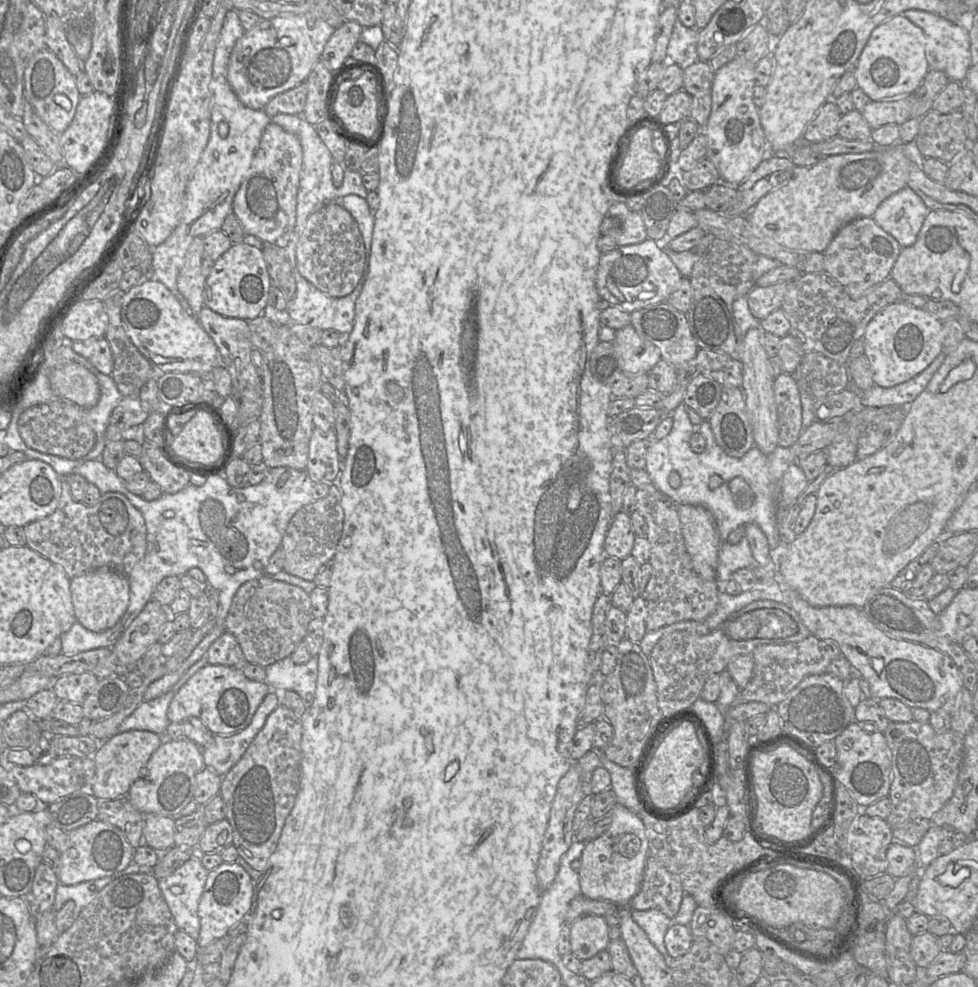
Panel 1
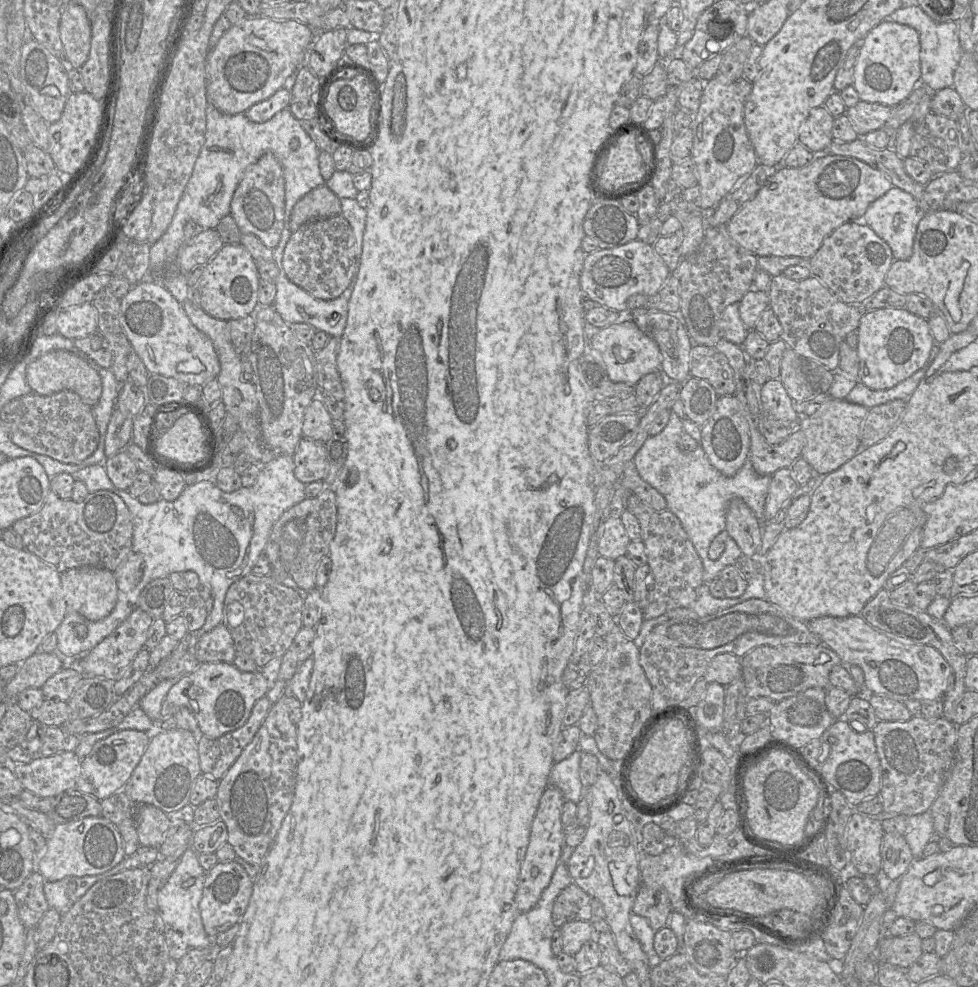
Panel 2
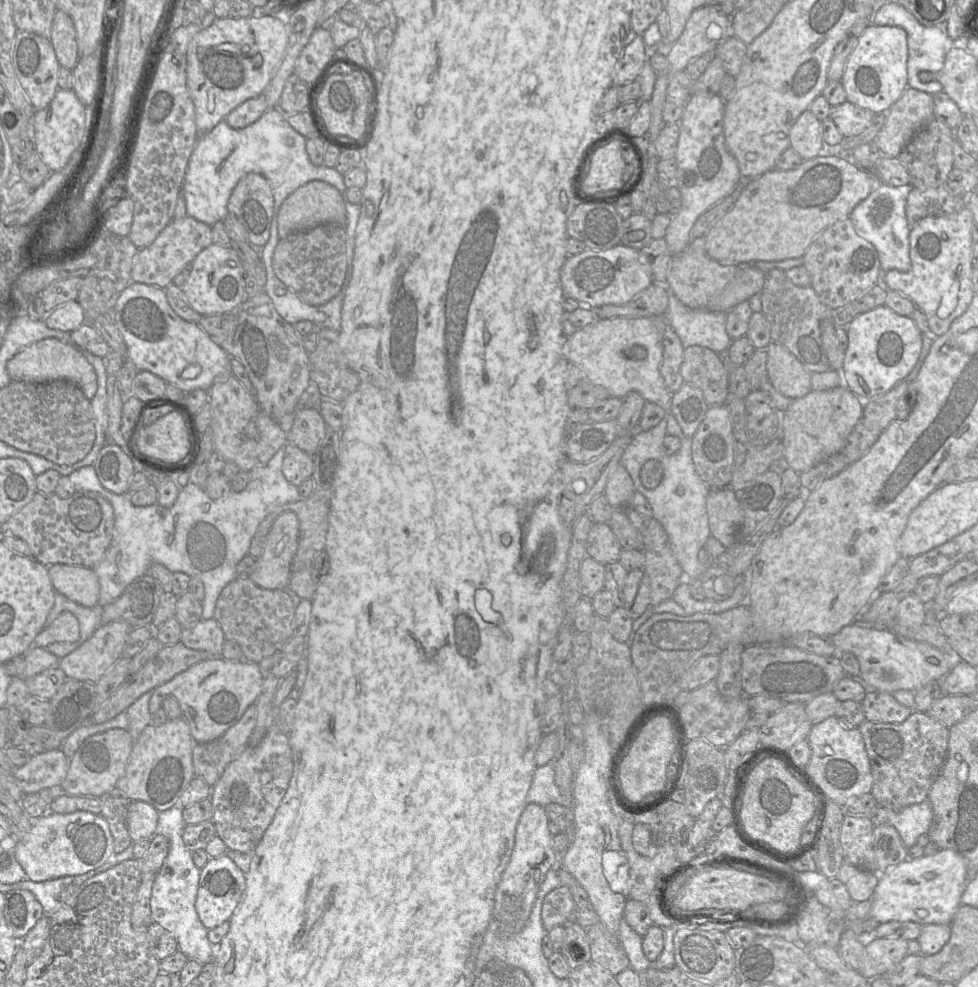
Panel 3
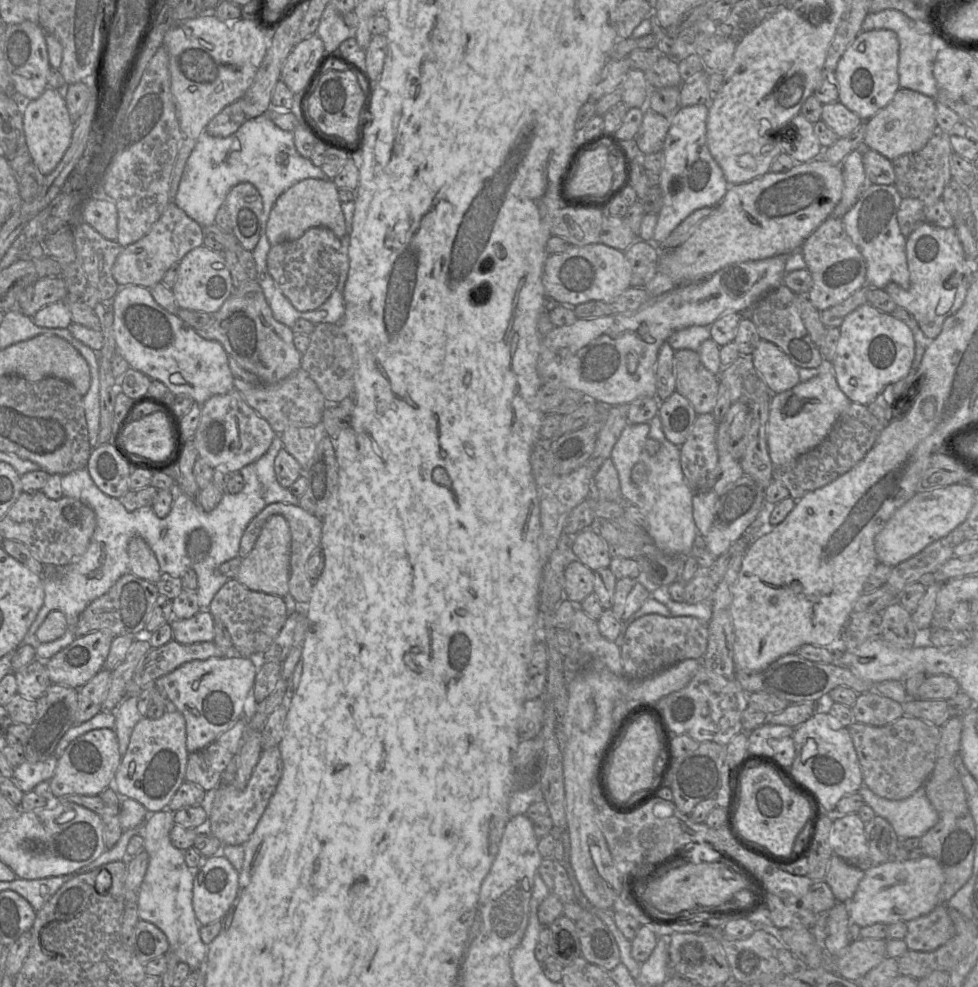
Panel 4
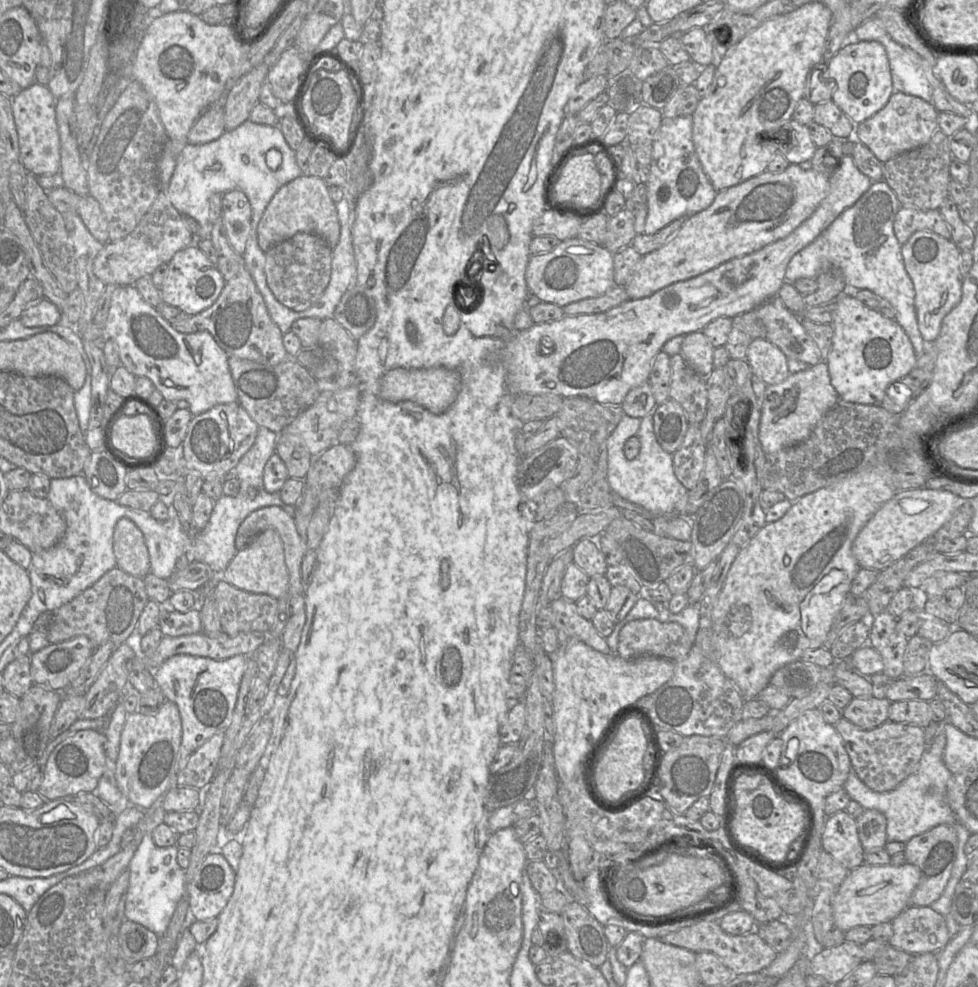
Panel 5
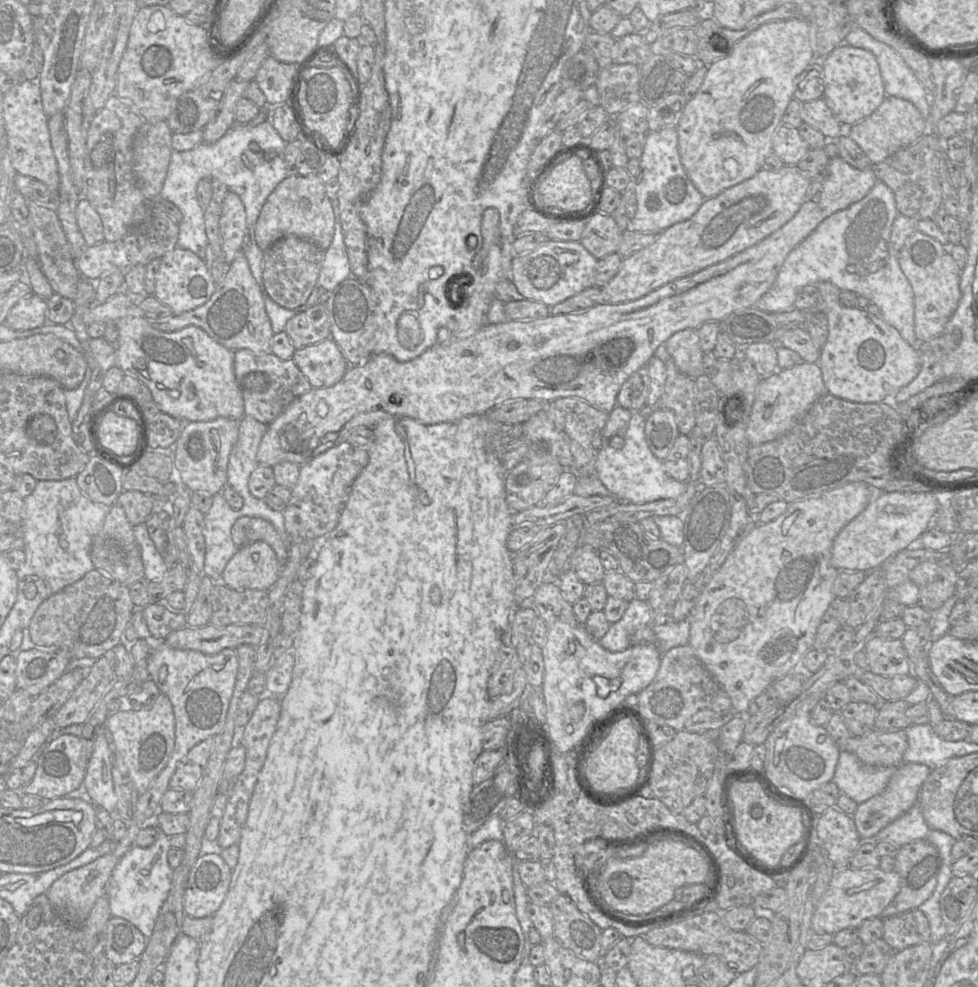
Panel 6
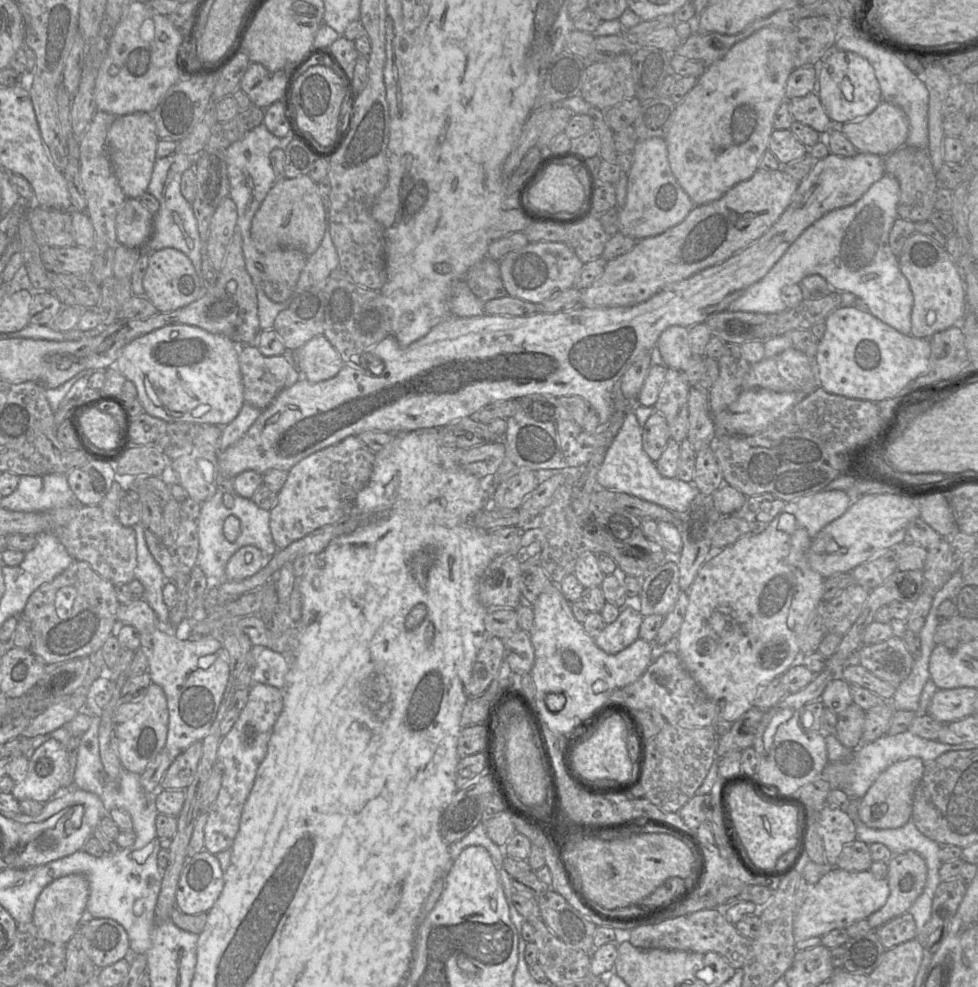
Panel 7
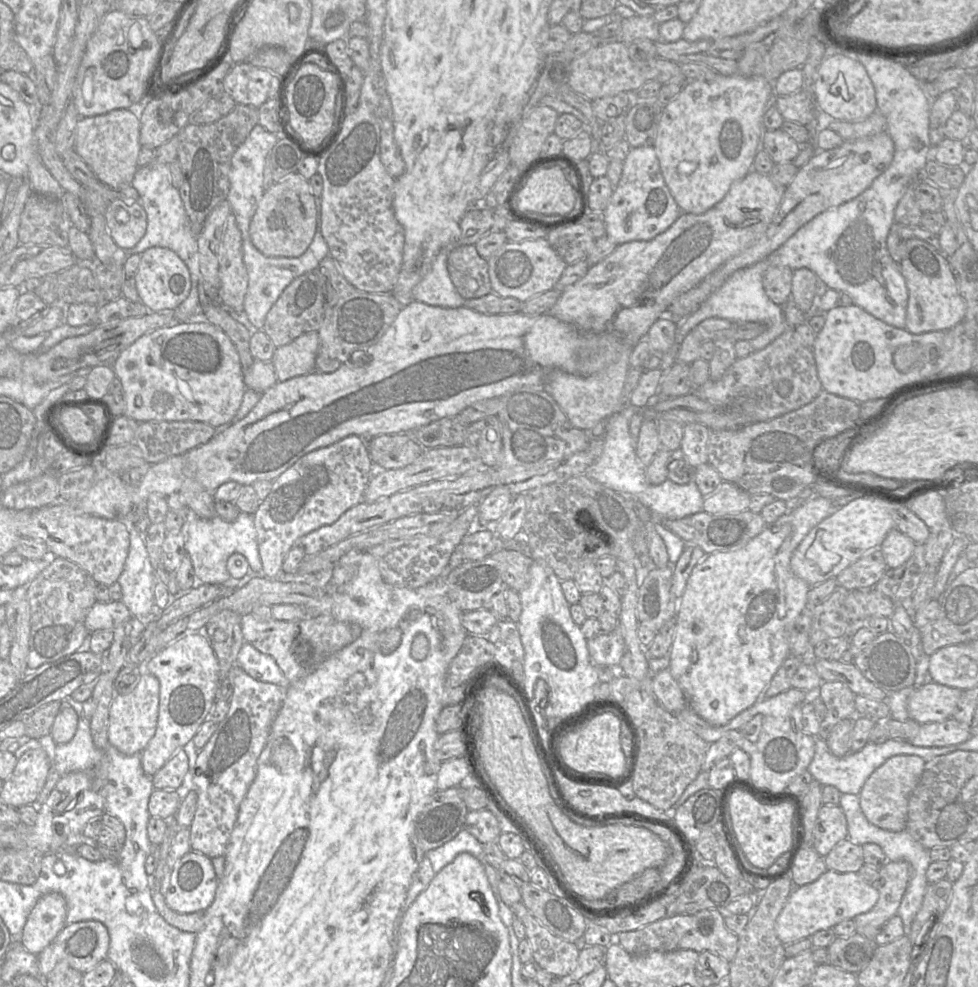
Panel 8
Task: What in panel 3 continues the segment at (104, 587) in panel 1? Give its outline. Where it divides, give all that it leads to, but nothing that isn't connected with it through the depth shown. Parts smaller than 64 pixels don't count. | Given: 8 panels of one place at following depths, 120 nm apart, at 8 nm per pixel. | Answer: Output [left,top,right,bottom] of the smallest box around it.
[46,564,100,607]

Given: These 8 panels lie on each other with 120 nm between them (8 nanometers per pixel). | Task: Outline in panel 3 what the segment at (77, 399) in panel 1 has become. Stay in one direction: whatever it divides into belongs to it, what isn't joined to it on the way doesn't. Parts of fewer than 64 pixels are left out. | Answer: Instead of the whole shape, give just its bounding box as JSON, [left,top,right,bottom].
[6,338,98,400]

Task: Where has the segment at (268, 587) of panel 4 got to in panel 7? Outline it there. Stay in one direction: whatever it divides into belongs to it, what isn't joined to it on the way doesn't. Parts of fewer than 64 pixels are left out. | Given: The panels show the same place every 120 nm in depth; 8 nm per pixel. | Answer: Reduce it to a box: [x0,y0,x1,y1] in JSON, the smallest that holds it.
[225,546,267,581]

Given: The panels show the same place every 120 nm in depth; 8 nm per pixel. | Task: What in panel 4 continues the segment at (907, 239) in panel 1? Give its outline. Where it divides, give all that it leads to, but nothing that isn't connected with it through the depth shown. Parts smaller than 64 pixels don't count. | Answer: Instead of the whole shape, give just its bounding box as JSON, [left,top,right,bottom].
[841,184,910,289]

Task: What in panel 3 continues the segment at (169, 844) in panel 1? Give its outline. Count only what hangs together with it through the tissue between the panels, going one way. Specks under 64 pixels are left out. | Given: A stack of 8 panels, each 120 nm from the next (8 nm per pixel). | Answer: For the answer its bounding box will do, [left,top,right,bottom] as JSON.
[127,801,159,843]

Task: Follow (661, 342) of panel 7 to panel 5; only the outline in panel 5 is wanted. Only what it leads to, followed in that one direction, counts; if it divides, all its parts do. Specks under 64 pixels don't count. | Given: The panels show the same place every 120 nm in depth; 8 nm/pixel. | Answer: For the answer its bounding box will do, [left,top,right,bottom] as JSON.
[680,331,715,377]

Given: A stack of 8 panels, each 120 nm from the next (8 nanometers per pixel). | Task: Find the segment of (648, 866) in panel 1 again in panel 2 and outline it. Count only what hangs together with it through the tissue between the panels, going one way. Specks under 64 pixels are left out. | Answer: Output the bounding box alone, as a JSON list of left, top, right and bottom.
[632,884,673,932]

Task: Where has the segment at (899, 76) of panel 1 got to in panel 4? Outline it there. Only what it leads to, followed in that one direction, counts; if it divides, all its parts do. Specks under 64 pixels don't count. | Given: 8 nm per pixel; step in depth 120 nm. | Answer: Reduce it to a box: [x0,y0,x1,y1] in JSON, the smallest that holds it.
[834,29,900,121]

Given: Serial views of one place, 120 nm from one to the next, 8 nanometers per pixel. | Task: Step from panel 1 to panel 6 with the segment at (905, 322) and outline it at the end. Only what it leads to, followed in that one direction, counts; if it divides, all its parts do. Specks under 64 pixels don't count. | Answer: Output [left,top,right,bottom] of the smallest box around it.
[818,282,920,403]

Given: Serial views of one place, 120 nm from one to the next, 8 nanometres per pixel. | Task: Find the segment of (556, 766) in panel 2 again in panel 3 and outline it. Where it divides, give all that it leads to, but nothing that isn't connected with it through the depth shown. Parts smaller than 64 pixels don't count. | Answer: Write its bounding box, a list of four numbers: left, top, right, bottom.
[527,763,571,808]

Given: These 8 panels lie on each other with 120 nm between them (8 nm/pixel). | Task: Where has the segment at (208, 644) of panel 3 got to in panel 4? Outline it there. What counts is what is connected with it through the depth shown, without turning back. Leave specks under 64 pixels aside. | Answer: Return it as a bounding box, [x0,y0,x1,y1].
[173,611,214,644]

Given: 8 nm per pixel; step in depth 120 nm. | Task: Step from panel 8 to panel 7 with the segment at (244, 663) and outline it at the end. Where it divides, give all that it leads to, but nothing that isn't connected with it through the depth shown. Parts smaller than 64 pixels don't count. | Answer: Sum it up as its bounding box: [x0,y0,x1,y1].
[251,645,291,689]

